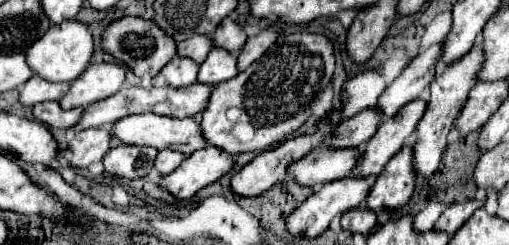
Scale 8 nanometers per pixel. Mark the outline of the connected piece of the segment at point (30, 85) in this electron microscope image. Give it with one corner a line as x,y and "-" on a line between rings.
34,74
20,92
20,104
34,106
46,100
60,100
68,92
68,86
68,82
48,82

